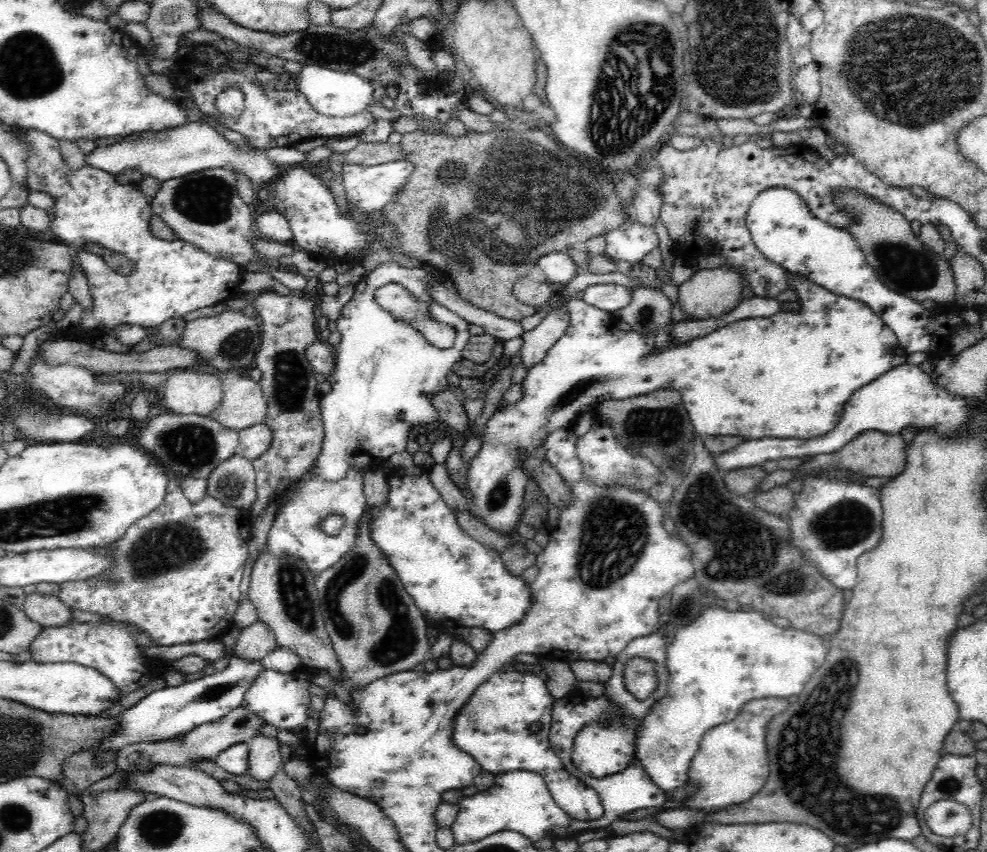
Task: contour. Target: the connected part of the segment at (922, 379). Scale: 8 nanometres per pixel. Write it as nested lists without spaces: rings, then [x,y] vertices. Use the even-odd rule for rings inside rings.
[[[912,363],[900,364],[876,380],[865,384],[864,388],[856,390],[852,398],[846,402],[840,424],[832,428],[832,432],[826,436],[818,436],[810,440],[788,440],[781,438],[766,437],[763,439],[741,441],[736,448],[724,451],[723,455],[715,457],[717,467],[720,470],[732,470],[736,468],[759,466],[765,460],[780,458],[796,458],[806,456],[807,458],[817,455],[838,452],[842,446],[851,442],[856,436],[864,431],[878,431],[886,434],[896,434],[911,426],[934,432],[938,436],[952,436],[956,432],[962,432],[966,418],[970,414],[970,405],[962,397],[950,395],[946,389],[936,387],[930,375],[922,371],[918,365]]]

